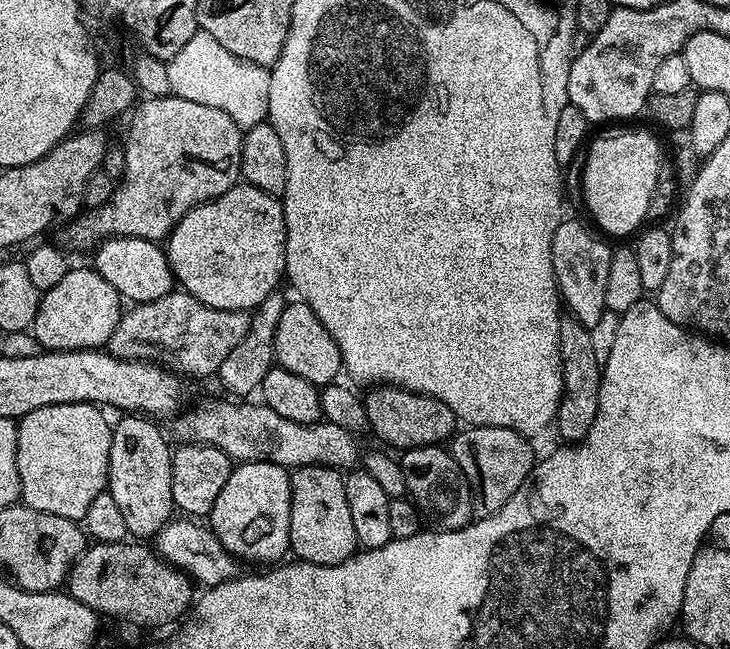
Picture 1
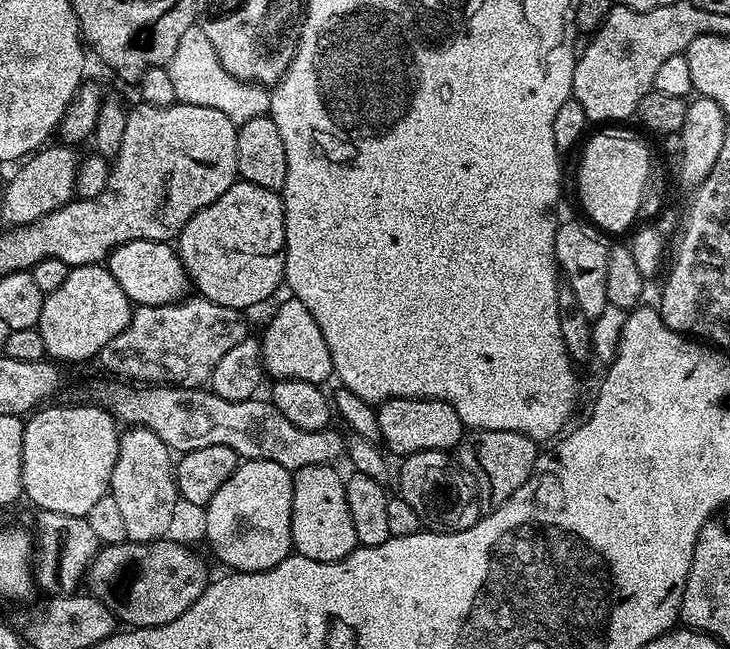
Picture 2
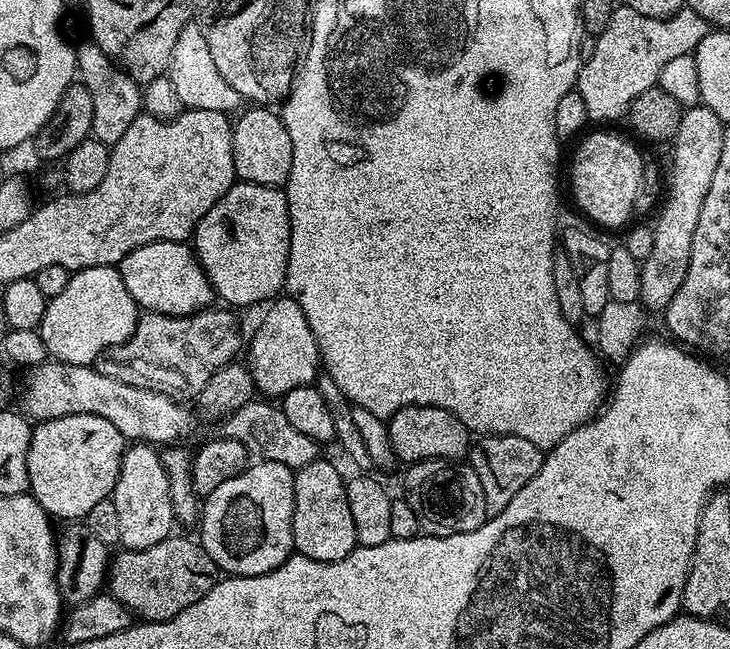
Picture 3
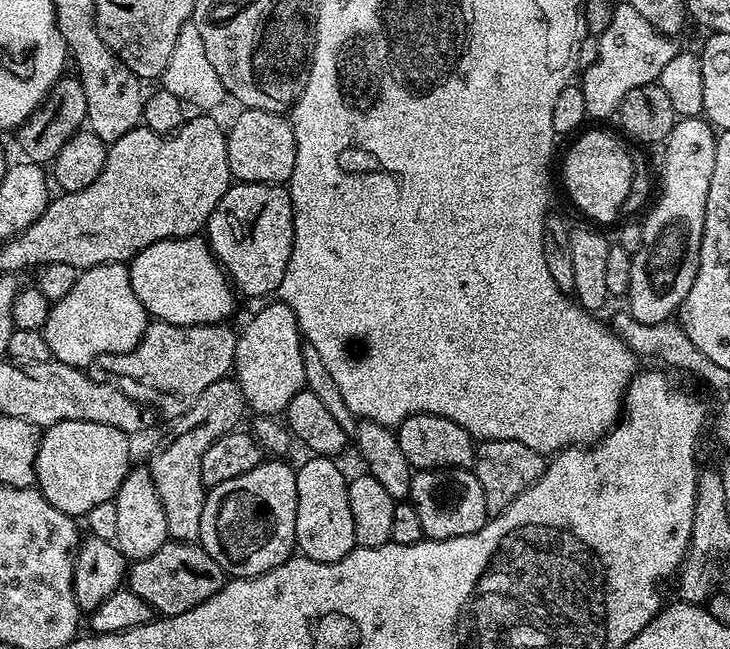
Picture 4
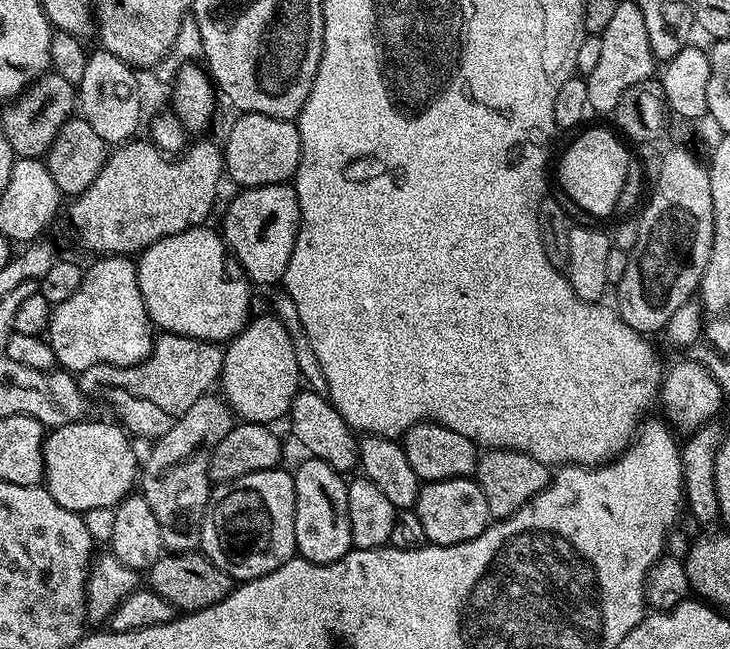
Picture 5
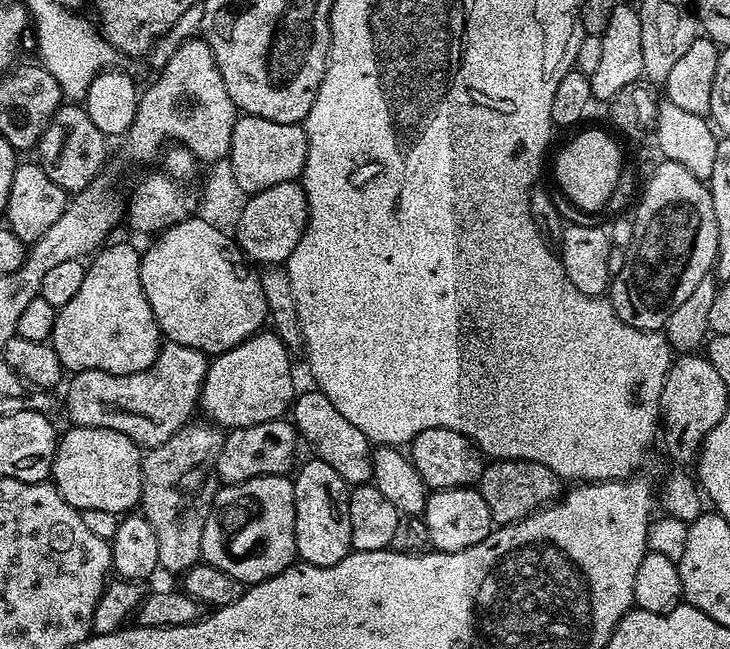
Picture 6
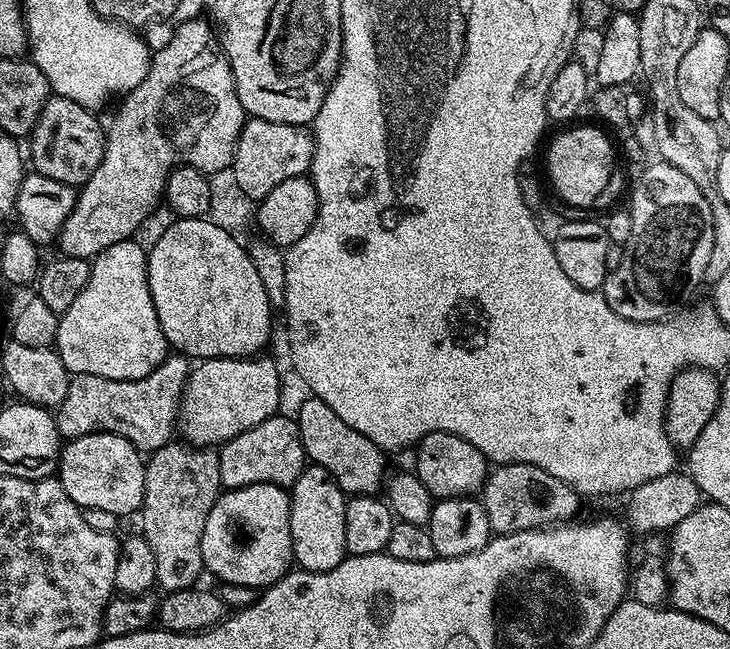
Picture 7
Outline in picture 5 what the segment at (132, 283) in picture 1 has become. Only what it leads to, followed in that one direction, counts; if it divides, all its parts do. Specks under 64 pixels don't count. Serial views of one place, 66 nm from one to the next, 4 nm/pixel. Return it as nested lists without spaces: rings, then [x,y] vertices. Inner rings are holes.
[[[209,226],[182,230],[182,234],[170,234],[139,253],[136,260],[138,286],[142,290],[142,302],[148,317],[161,333],[173,332],[186,338],[198,338],[209,342],[227,342],[234,339],[253,315],[253,285],[236,257],[228,251],[224,237]]]

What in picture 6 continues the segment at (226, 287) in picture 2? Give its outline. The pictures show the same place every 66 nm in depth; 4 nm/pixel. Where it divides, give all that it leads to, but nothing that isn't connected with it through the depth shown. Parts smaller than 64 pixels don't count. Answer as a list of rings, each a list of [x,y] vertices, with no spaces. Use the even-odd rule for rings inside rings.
[[[296,180],[278,182],[278,186],[251,193],[245,199],[234,229],[234,239],[249,261],[262,264],[260,266],[280,266],[294,254],[294,246],[298,246],[298,238],[302,238],[307,225],[308,199],[303,183]]]

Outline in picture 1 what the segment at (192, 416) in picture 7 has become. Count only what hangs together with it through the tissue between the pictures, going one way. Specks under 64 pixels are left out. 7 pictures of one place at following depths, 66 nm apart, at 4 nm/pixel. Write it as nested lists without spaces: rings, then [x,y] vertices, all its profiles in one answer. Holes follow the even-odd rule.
[[[299,298],[293,301],[293,304],[292,301],[285,303],[282,318],[278,318],[278,330],[274,334],[275,363],[290,370],[290,374],[298,374],[298,378],[306,378],[311,384],[331,384],[342,372],[338,342],[334,342],[330,330],[322,326],[318,314],[314,314],[308,304]]]

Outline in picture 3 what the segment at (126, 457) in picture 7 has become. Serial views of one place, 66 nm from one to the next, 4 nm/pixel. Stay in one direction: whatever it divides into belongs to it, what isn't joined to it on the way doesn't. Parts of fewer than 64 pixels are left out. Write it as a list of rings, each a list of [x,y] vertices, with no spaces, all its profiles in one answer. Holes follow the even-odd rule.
[[[70,414],[66,418],[39,421],[30,438],[30,495],[57,521],[83,521],[95,504],[111,497],[125,447],[123,434],[106,418],[98,418],[98,414]]]

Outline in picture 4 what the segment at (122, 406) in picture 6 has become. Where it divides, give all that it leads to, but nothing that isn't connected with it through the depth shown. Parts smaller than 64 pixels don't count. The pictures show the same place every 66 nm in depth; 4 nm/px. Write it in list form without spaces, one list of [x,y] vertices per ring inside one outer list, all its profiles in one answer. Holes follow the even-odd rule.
[[[153,319],[138,346],[134,346],[134,350],[122,354],[98,354],[98,358],[94,358],[94,362],[88,364],[86,371],[90,378],[94,378],[94,382],[114,386],[125,392],[131,400],[139,402],[141,406],[157,408],[164,416],[178,418],[186,414],[186,410],[190,410],[194,402],[198,402],[206,386],[225,379],[233,371],[238,332],[235,327],[233,329],[228,327],[227,323],[174,326],[165,320]]]

